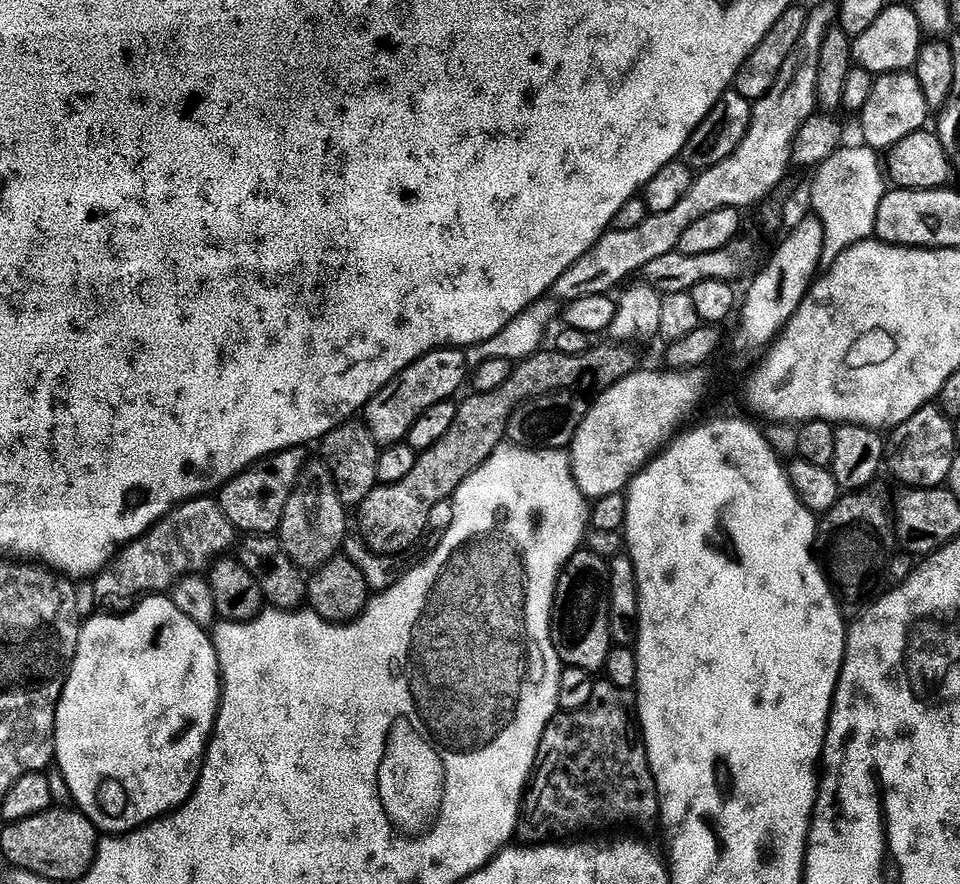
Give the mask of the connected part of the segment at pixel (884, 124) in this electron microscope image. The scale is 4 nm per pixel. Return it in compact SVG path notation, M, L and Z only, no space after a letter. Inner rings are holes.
M902 71L879 75L873 81L871 96L860 113L863 143L877 152L887 151L907 134L921 131L927 125L928 115L930 109L915 73Z

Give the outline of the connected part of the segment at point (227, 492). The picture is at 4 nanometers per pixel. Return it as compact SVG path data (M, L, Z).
M303 447L274 452L253 464L251 468L246 468L233 476L223 488L219 489L220 508L233 528L244 534L272 534L279 529L282 514L286 510L286 502L306 463L304 452Z

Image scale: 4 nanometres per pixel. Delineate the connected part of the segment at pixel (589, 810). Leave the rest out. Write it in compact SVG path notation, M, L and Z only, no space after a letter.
M607 678L601 679L596 683L594 694L590 698L590 702L586 702L586 706L582 706L573 712L557 711L556 716L548 723L547 730L544 731L544 737L540 743L542 755L539 757L534 769L534 775L530 781L530 787L524 797L520 821L516 824L516 836L519 839L524 839L521 841L525 845L544 844L546 838L548 836L556 836L556 832L572 832L572 828L584 828L584 824L600 824L600 820L628 820L628 816L632 816L632 820L644 820L644 816L652 816L652 808L660 808L659 796L652 800L652 789L656 787L656 779L648 780L648 776L652 773L650 765L644 768L644 759L648 757L648 748L644 744L644 738L636 715L635 695L629 689L614 686Z

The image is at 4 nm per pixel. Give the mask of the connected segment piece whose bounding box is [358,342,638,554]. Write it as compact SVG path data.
M624 342L607 343L597 343L582 354L541 350L519 361L513 367L510 378L506 378L498 390L472 392L464 401L461 399L450 430L446 430L445 436L439 442L434 442L434 446L417 455L414 470L410 470L402 482L380 484L358 505L358 532L370 550L381 554L404 554L411 544L418 543L420 535L428 528L428 520L436 512L435 508L443 500L451 501L465 478L486 463L492 453L505 443L508 419L520 405L550 392L573 390L580 383L588 388L603 390L637 371L636 352L632 349L635 347Z

